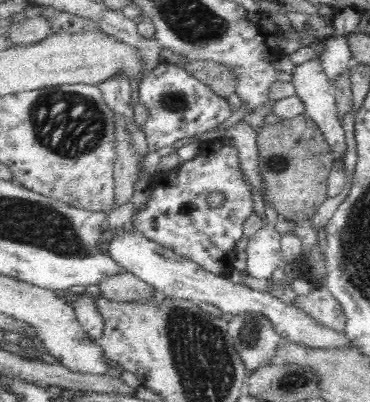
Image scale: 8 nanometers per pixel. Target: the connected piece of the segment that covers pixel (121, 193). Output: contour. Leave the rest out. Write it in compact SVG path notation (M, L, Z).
M116 114L118 146L116 146L116 164L113 173L114 198L113 209L122 208L132 200L134 183L137 179L137 156L129 143L128 133L124 131L123 117Z

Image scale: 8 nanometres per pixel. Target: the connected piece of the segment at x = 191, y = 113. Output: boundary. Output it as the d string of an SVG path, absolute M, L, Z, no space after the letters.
M157 65L138 86L139 100L148 107L149 117L144 125L147 143L152 150L162 150L196 134L208 133L224 124L232 114L232 104L226 97L217 95L206 83L188 72L182 65Z

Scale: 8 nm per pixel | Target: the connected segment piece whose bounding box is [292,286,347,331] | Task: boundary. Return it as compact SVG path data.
M326 286L316 287L306 296L297 296L292 305L312 315L323 326L345 331L347 320L342 305Z

